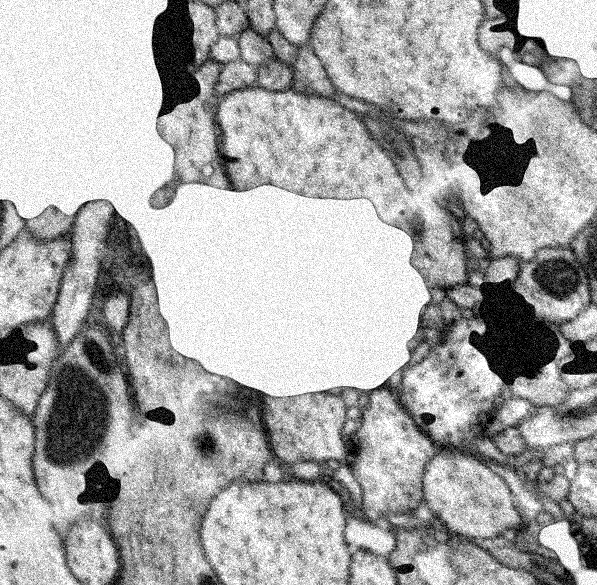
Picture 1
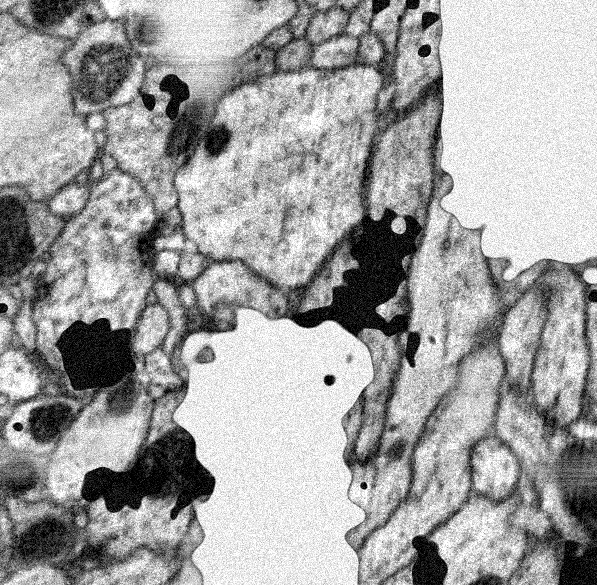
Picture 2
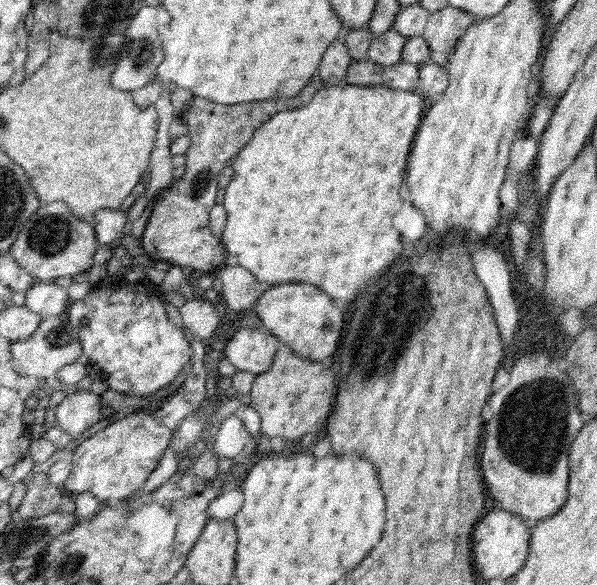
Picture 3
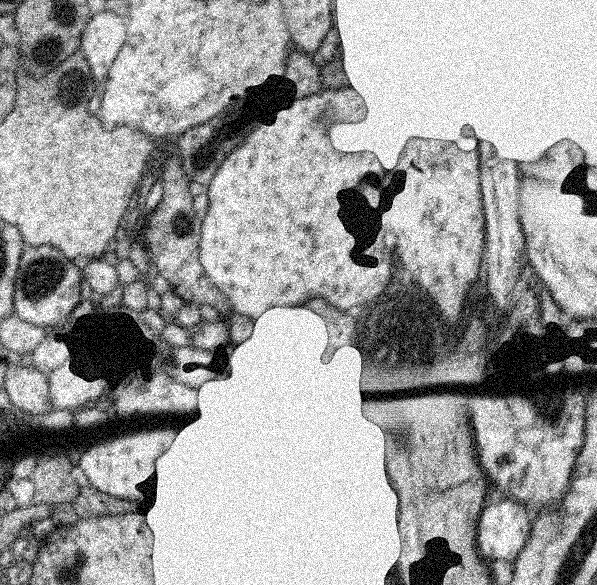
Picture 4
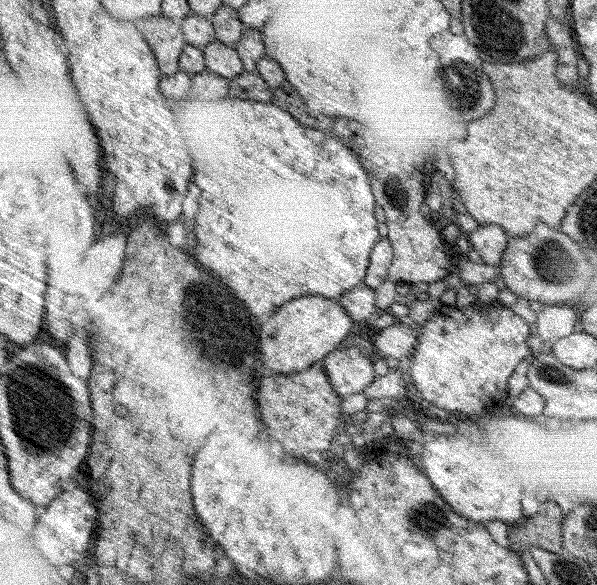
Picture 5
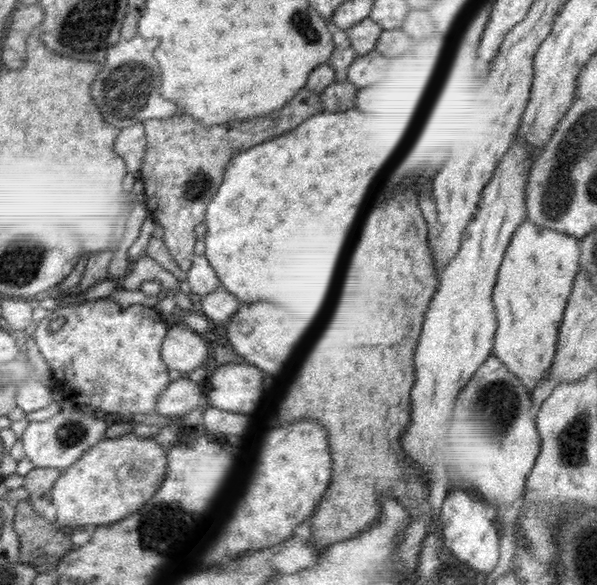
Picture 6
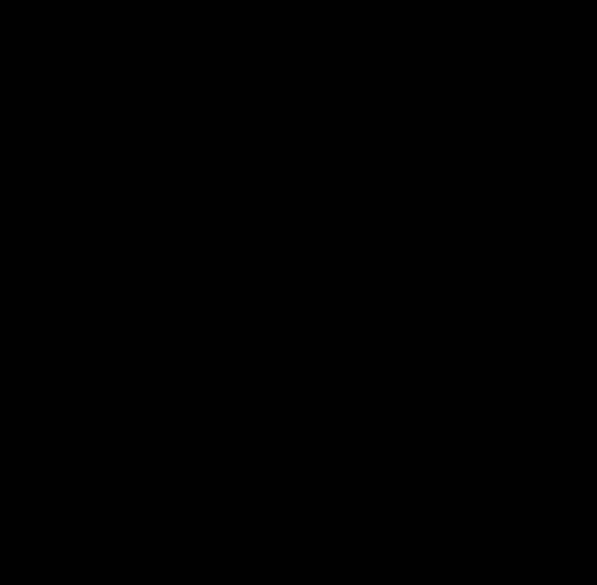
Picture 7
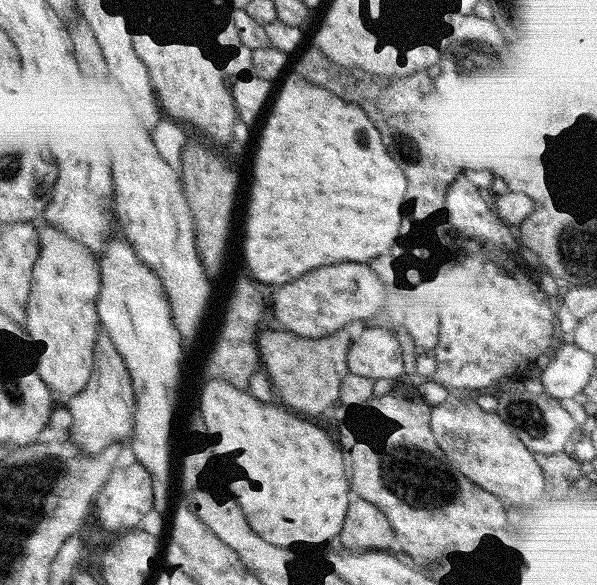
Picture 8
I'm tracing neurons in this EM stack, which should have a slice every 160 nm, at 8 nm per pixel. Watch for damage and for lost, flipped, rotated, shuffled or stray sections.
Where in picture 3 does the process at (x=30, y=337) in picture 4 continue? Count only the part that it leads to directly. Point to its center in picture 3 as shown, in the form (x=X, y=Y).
(x=9, y=272)

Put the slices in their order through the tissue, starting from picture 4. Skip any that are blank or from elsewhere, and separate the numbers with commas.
4, 1, 3, 5, 6, 8, 2

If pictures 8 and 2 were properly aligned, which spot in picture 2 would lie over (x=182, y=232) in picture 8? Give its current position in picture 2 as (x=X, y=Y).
(x=440, y=223)

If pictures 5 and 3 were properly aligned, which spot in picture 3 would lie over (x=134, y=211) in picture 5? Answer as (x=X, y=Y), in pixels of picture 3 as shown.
(x=464, y=195)

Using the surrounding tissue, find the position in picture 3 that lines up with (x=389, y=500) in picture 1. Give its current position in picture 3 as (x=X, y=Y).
(x=198, y=479)

